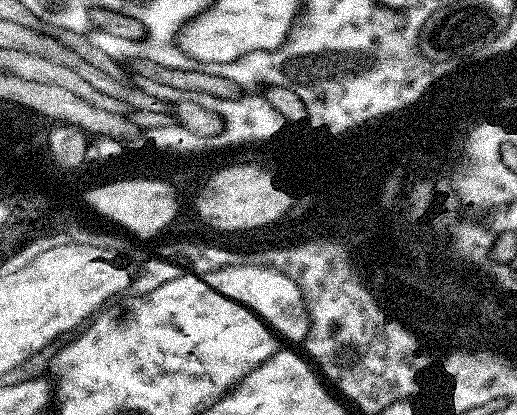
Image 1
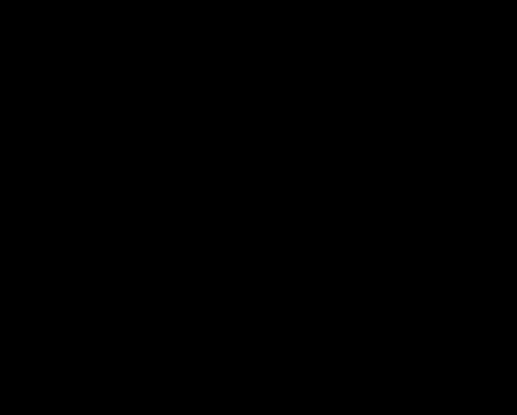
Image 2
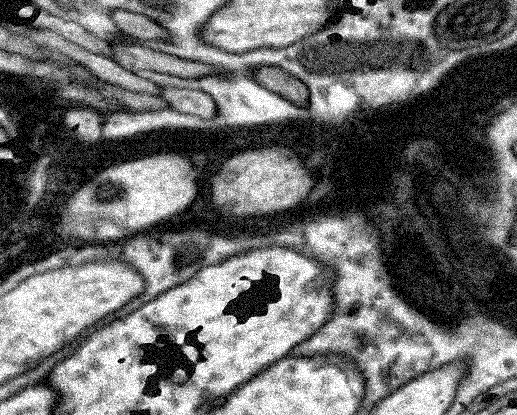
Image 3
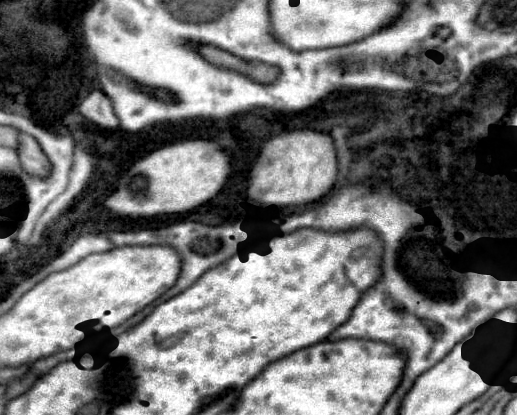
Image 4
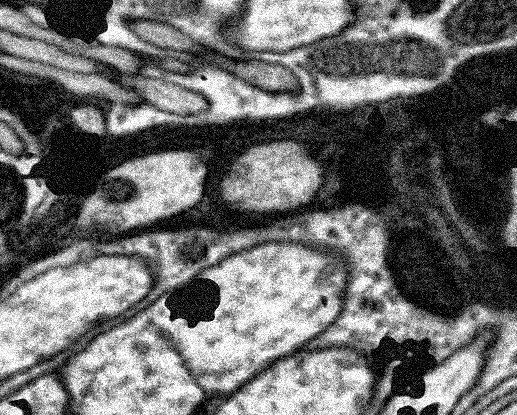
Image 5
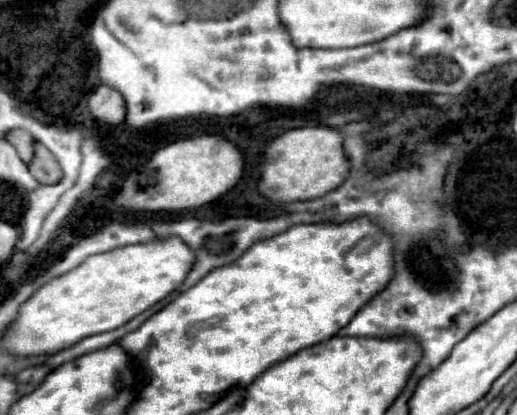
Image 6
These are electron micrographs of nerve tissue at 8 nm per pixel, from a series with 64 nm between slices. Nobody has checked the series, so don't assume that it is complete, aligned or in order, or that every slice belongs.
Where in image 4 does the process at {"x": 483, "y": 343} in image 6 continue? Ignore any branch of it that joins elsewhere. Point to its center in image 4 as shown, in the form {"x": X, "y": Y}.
{"x": 464, "y": 376}

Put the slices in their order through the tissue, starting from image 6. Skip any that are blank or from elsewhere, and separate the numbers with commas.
6, 4, 5, 3, 1

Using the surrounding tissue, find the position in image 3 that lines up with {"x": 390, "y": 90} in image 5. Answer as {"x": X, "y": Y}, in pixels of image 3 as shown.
{"x": 390, "y": 90}

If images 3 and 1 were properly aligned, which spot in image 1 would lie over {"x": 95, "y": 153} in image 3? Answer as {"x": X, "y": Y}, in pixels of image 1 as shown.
{"x": 80, "y": 175}

